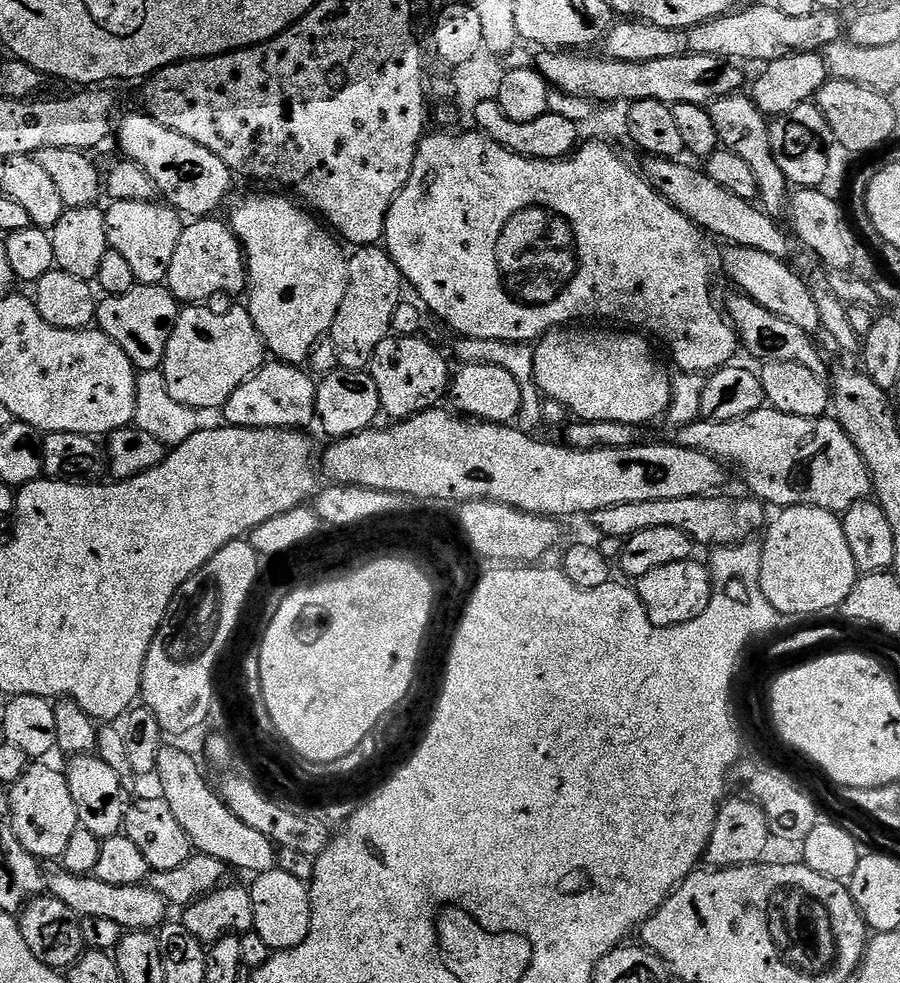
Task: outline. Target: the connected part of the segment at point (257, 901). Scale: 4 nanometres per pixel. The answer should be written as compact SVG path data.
M271 868L268 872L259 873L250 884L254 902L253 929L262 934L262 942L270 946L273 952L289 952L294 946L306 942L310 934L310 894L309 885L303 880L286 874L281 868Z

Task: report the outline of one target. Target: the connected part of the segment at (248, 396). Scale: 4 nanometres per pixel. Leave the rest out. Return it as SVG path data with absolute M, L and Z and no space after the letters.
M265 363L249 380L242 382L234 394L230 394L222 409L223 423L234 428L307 429L307 424L316 420L316 386L317 381L303 367Z

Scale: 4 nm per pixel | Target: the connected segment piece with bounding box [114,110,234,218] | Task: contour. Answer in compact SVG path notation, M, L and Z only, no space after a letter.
M143 110L132 112L124 121L119 121L114 132L114 140L120 143L123 159L134 162L146 172L154 182L157 193L169 207L176 209L184 218L208 218L224 203L229 203L228 195L232 192L234 174L218 158L210 154L206 146L198 146L194 138L162 126L153 116Z

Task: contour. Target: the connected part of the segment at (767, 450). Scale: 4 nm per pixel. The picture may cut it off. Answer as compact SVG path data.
M765 406L750 414L742 414L742 418L726 422L699 418L692 424L677 427L672 433L671 443L678 447L698 450L728 466L733 464L740 471L745 486L752 491L749 493L765 505L773 504L773 509L776 510L810 506L843 514L859 500L869 499L873 495L870 470L862 454L858 454L846 430L842 430L840 423L828 414L818 418L798 418L794 414L786 414L779 412L777 408Z

